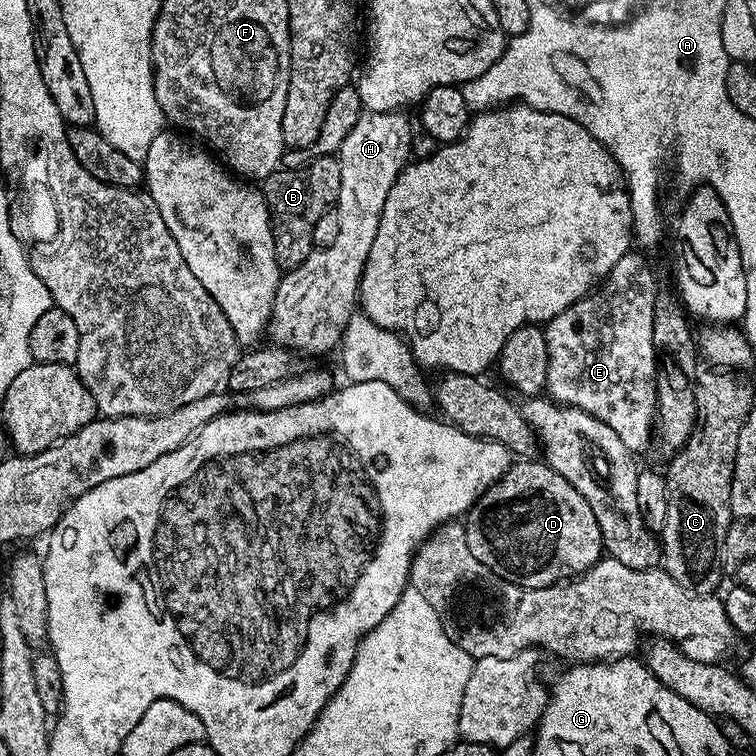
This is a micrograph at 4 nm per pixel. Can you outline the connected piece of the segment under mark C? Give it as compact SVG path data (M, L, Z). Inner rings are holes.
M708 370L712 372L701 371L694 380L694 402L696 403L696 425L692 427L692 435L689 436L684 447L667 461L668 472L666 471L666 479L668 482L668 505L666 506L666 526L658 533L658 539L662 545L662 567L665 572L669 572L674 579L678 581L683 588L692 588L698 594L703 596L713 595L717 591L716 587L720 584L720 576L722 577L722 568L718 563L720 558L720 547L724 544L726 538L726 530L733 522L732 509L730 508L730 486L732 485L732 470L734 468L734 458L736 457L736 447L738 446L738 434L744 425L744 419L748 411L754 407L752 400L752 388L748 384L743 384L739 380L739 375L729 374L724 370Z

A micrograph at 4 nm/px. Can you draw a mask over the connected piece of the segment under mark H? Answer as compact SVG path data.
M364 110L354 123L354 128L342 142L338 151L340 185L334 205L334 210L338 214L338 234L334 237L334 242L330 242L330 246L313 247L312 253L308 255L306 262L302 262L302 266L287 269L281 275L272 303L272 316L268 319L266 329L267 335L269 337L272 335L273 345L291 348L301 354L328 352L331 348L333 351L344 337L346 326L358 304L360 280L364 277L370 246L374 246L374 238L378 234L378 222L382 218L386 198L411 157L411 138L414 128L408 125L404 115L405 113L400 110L395 112Z

